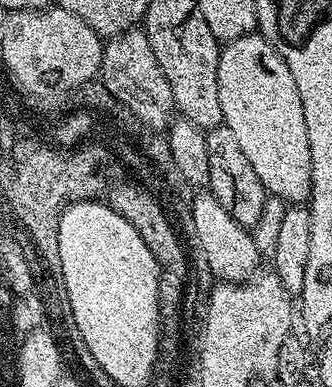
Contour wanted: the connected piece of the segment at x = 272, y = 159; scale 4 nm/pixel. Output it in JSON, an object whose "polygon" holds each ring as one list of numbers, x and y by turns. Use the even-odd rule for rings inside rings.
{"polygon":[[260,34,236,38,219,51,218,85,222,119,236,134,244,158,256,170,256,178,269,195,278,196,290,206,301,205,310,195,312,154,300,90,296,90,292,70,288,70,284,58]]}

